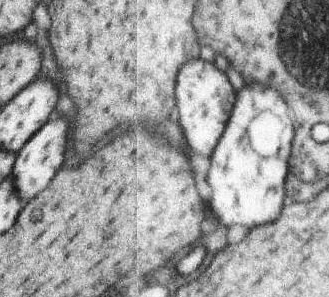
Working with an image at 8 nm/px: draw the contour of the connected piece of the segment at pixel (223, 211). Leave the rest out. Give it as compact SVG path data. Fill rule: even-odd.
M266 83L246 84L238 93L230 121L211 157L211 166L207 174L207 183L212 189L210 210L225 227L242 227L248 223L250 227L254 227L278 219L286 197L284 183L290 171L289 162L295 139L295 123L291 109L282 93Z

